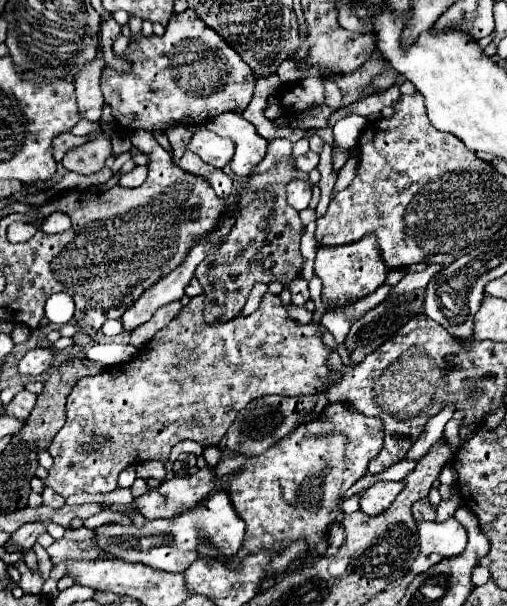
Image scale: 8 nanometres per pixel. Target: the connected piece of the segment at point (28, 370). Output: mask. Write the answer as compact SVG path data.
M31 348L17 364L17 370L19 374L25 374L25 376L39 376L43 374L55 360L55 352L51 348Z

